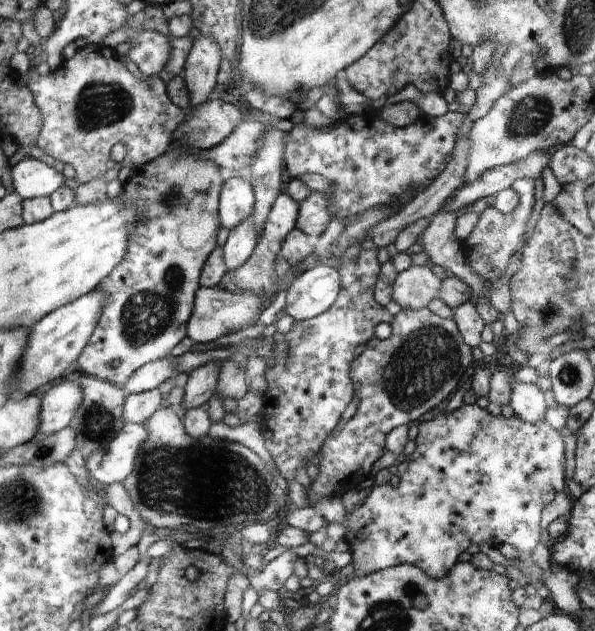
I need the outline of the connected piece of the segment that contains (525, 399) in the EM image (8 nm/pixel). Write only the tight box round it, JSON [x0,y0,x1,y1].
[509,381,548,423]

